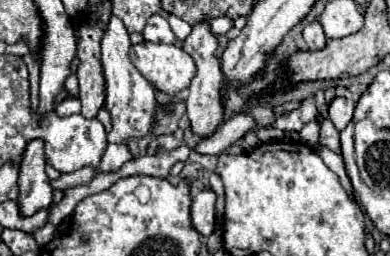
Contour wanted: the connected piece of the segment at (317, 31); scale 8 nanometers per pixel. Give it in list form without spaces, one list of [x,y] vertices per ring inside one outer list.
[[[318,20],[306,24],[304,30],[302,30],[302,36],[304,36],[304,40],[306,40],[306,44],[308,44],[310,50],[318,50],[318,48],[322,48],[326,44],[324,30],[322,30],[322,26],[320,26]]]

